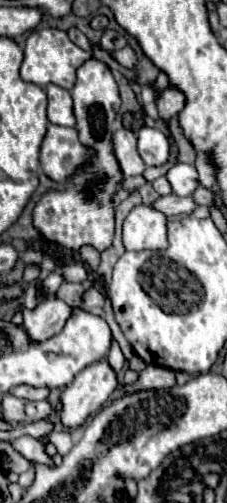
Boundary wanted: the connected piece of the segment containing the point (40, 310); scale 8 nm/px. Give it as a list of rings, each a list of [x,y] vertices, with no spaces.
[[[49,298],[37,304],[35,310],[23,310],[23,324],[35,342],[47,340],[63,330],[65,322],[71,318],[73,308],[59,298]]]

